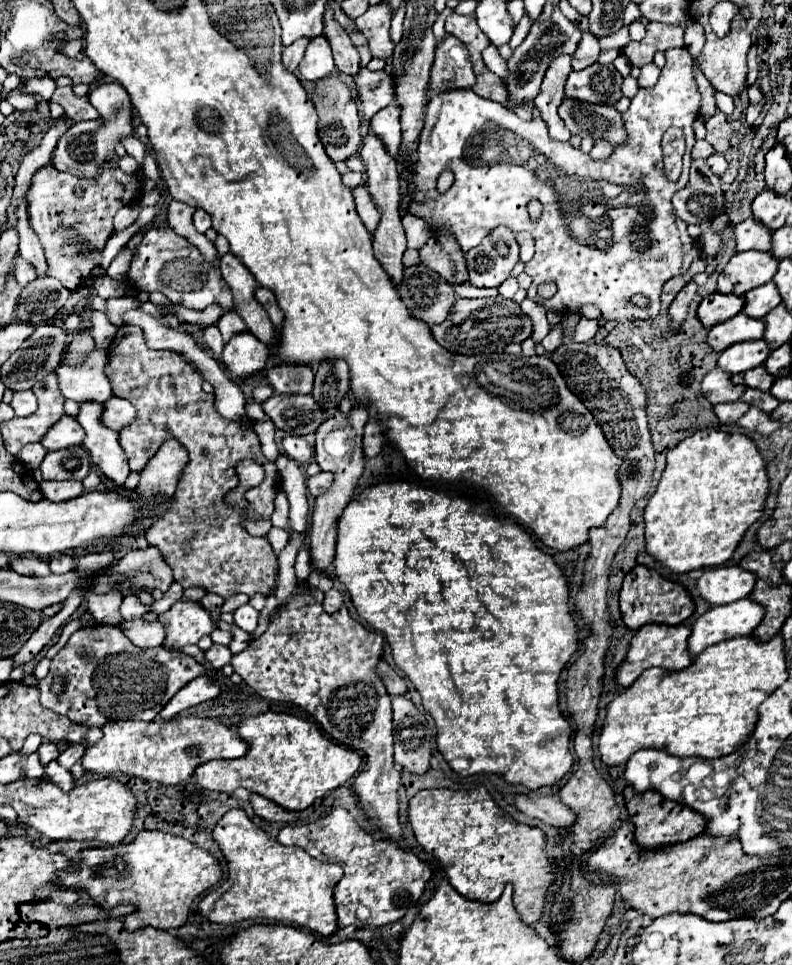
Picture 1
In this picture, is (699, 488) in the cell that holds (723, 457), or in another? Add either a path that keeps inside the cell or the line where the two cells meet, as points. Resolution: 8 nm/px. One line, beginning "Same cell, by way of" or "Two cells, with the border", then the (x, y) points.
Same cell, by way of (707, 469)

